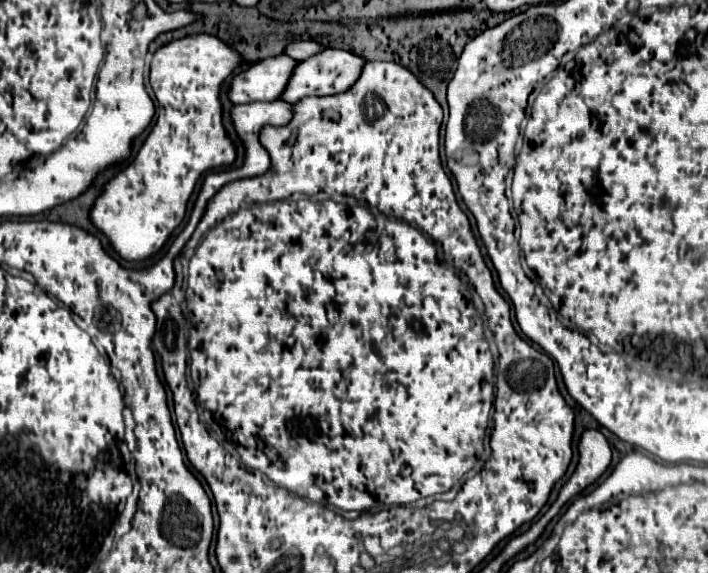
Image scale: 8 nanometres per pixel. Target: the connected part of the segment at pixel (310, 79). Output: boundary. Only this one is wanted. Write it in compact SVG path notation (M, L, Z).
M324 49L312 57L296 63L296 67L290 75L290 81L284 89L284 93L280 95L280 99L286 103L296 103L298 99L310 97L310 95L322 97L322 95L338 95L342 91L348 91L354 85L354 81L358 79L358 71L362 69L362 63L364 63L364 59L358 59L354 53L348 53L342 49Z

